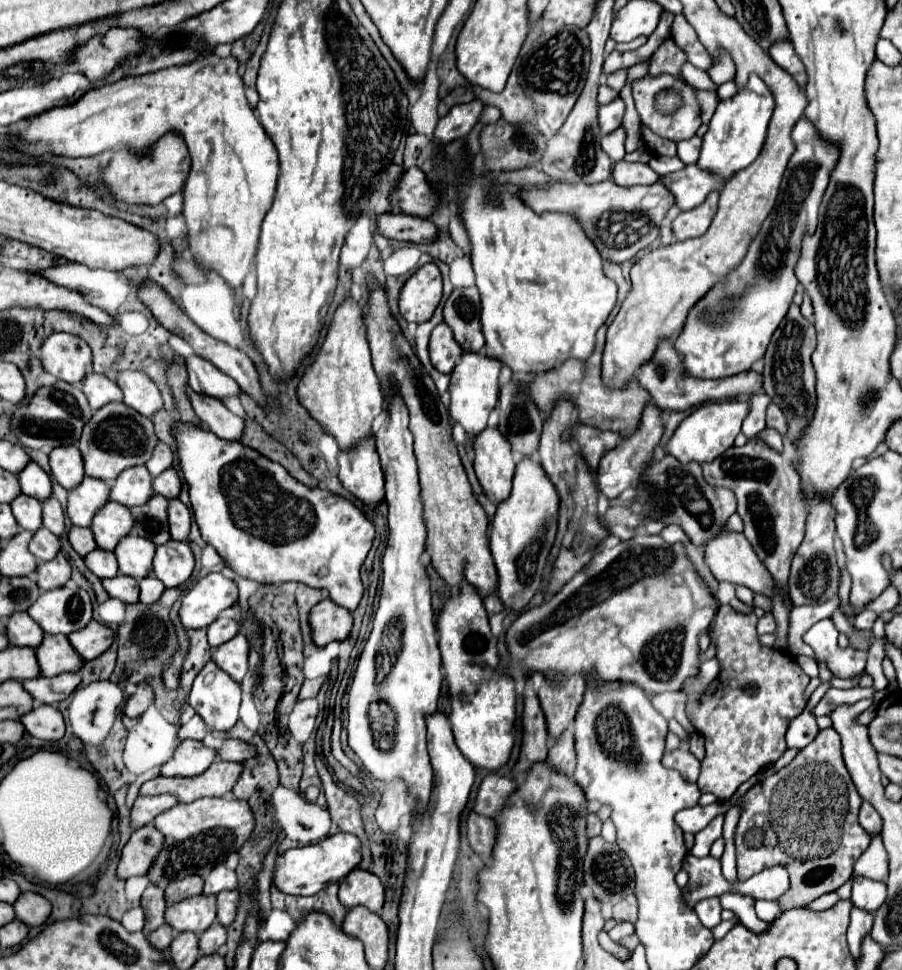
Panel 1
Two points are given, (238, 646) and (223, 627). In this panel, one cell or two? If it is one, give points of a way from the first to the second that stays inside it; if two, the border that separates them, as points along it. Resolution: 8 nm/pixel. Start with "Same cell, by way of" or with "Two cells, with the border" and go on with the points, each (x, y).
Two cells, with the border (213, 651), (216, 650), (216, 648), (219, 647), (219, 645), (225, 644), (227, 643), (227, 641), (233, 639), (235, 635), (238, 635), (238, 633)

